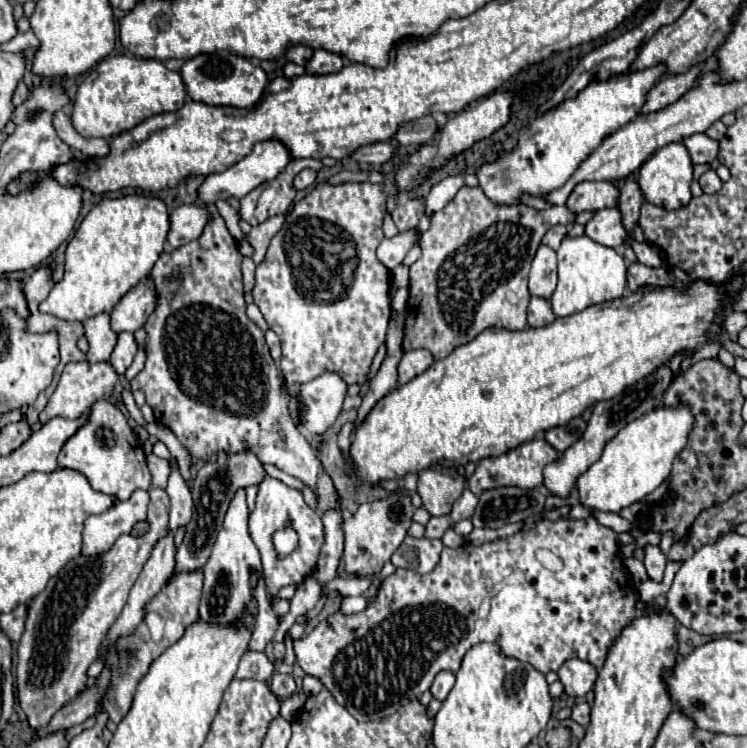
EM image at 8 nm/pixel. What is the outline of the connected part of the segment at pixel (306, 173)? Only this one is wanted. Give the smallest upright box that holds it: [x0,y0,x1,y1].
[294,169,316,191]

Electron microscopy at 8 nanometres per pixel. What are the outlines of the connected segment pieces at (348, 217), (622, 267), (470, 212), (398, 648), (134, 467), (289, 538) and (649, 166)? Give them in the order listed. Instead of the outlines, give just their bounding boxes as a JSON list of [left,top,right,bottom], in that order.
[[252,181,390,386],[550,235,626,317],[402,187,576,359],[294,517,642,721],[58,399,152,501],[272,525,298,559],[638,143,694,211]]

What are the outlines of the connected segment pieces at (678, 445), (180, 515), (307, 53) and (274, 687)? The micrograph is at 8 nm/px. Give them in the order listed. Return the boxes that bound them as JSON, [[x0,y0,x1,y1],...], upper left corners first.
[[578,403,694,511],[166,463,192,531],[286,45,314,67],[270,673,296,699]]

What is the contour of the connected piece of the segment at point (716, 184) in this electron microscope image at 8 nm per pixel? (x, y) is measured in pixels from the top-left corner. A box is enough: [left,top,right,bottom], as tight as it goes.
[700,171,722,193]

